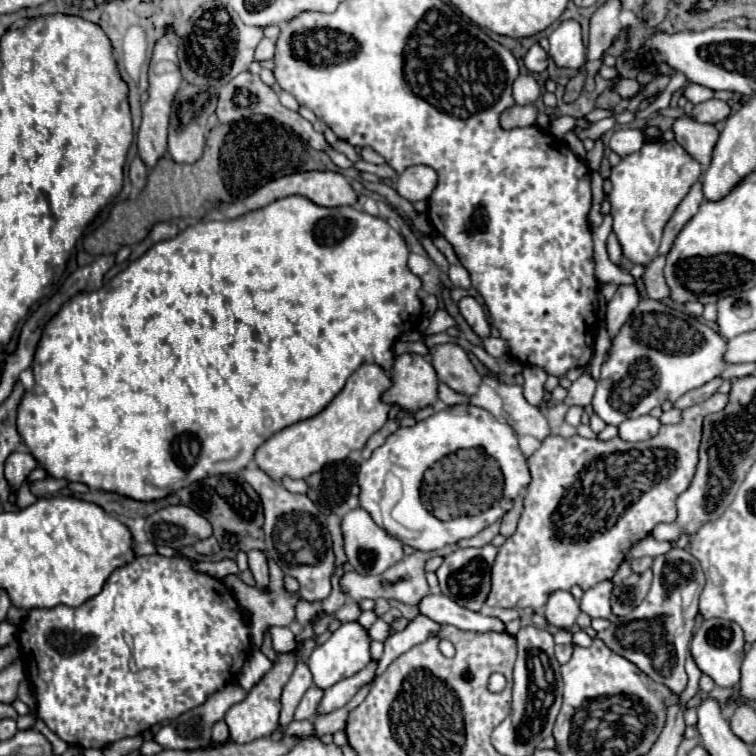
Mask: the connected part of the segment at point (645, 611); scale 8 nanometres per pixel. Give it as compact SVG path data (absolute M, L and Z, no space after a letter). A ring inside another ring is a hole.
M670 548L664 556L656 556L652 570L654 582L642 604L638 604L628 616L612 622L610 628L598 634L598 638L610 650L634 662L654 682L668 686L672 694L680 696L688 682L684 660L688 654L704 576L702 568L698 568L698 560L694 560L694 556L682 548Z

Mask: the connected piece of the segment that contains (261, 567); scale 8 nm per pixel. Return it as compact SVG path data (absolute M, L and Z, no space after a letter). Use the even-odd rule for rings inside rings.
M250 550L248 564L250 564L250 570L256 578L258 588L266 588L268 586L268 556L266 556L266 552L264 550Z

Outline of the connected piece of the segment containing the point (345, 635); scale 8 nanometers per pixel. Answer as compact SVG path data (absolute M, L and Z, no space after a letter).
M344 622L338 630L332 632L332 636L324 642L324 644L318 644L310 658L308 658L308 666L314 674L314 684L322 690L334 686L336 682L340 682L342 678L348 678L352 674L356 674L358 670L362 670L368 662L372 660L370 656L370 636L368 636L368 630L360 624L360 622Z

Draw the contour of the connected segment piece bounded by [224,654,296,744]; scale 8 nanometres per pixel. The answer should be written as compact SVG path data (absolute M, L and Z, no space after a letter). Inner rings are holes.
M280 654L276 658L276 664L252 690L250 694L246 696L246 700L234 704L234 708L230 708L230 712L226 712L226 724L230 728L230 738L238 744L244 744L244 742L252 742L256 738L264 738L264 736L270 736L280 724L278 724L278 716L280 716L280 694L282 694L282 688L284 684L290 680L292 676L292 664L288 662L296 662L296 654Z

